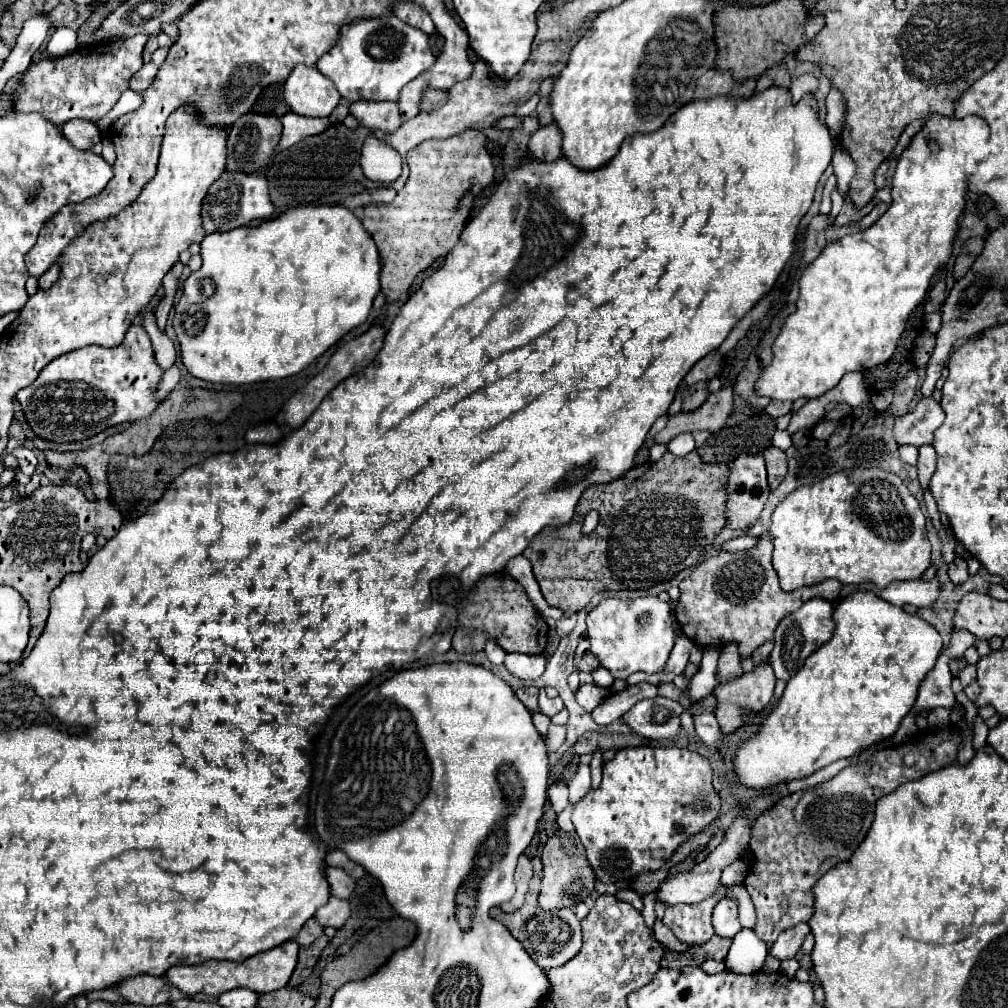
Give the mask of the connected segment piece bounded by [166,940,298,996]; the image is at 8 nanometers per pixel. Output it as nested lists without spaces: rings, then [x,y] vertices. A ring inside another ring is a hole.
[[[288,940],[286,944],[280,944],[268,952],[260,952],[256,956],[250,956],[244,962],[218,962],[218,960],[210,960],[198,966],[172,966],[166,972],[166,980],[176,986],[184,996],[192,996],[192,994],[212,994],[212,996],[220,996],[226,990],[232,988],[248,988],[254,990],[258,994],[264,992],[272,992],[272,990],[280,990],[288,984],[290,974],[294,972],[298,960],[298,944],[294,940]]]

